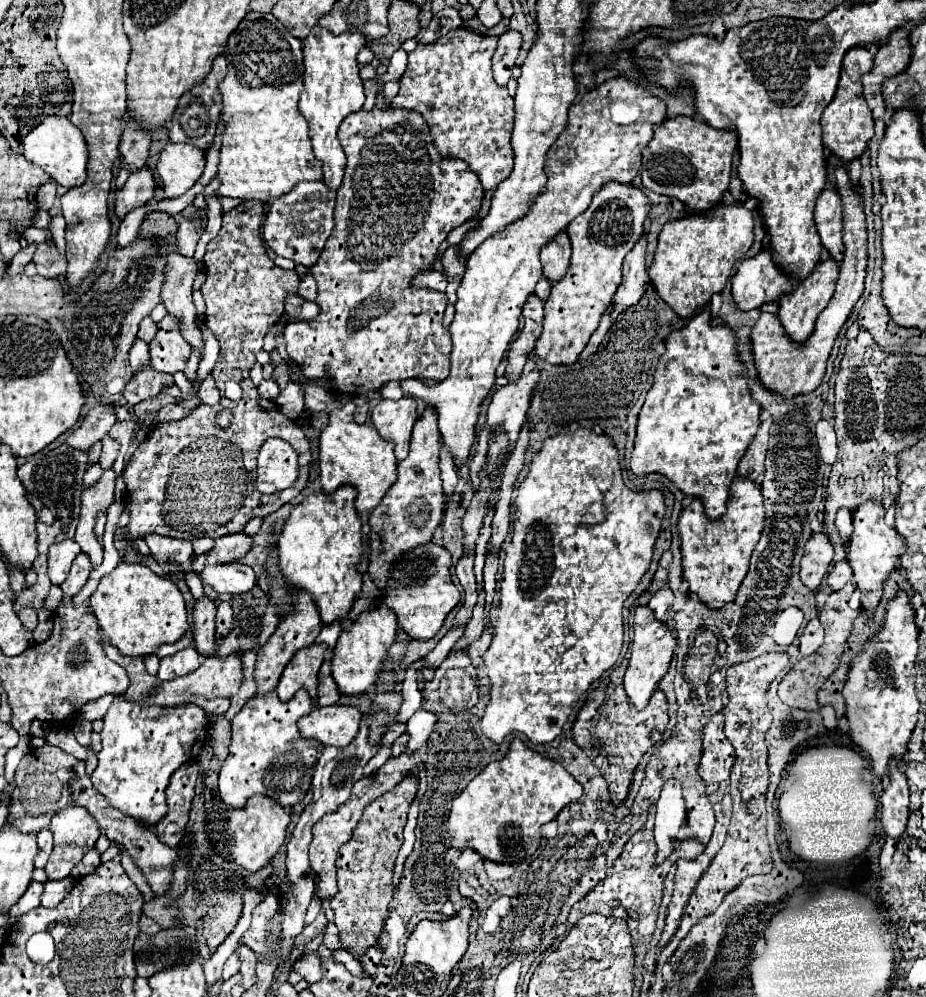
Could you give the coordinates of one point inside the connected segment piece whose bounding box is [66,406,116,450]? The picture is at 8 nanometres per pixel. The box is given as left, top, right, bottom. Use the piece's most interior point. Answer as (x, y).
(97, 424)

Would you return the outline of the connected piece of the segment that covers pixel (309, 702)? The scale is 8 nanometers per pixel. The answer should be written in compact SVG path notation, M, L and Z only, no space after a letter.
M276 690L250 698L232 720L230 754L220 770L222 802L240 808L252 794L264 794L290 808L306 794L312 782L312 770L320 756L316 740L304 738L296 722L314 710L314 700L306 690L298 690L288 702L280 702Z

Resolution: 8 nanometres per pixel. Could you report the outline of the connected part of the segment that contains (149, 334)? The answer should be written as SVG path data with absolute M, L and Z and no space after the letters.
M144 318L140 322L140 332L138 332L138 338L144 340L144 342L152 342L152 338L156 336L156 324L152 322L152 318Z

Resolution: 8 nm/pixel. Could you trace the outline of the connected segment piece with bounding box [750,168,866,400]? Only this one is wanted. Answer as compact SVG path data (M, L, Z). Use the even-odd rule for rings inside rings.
M836 168L836 182L838 182L838 192L842 196L844 202L844 260L840 262L840 276L838 276L838 284L836 284L836 292L830 300L830 304L826 306L826 310L818 316L816 322L816 330L814 334L800 346L796 346L782 330L780 320L774 314L766 314L762 312L756 326L750 332L750 342L752 342L752 354L754 354L754 366L758 370L758 380L760 384L778 394L780 398L788 400L794 398L798 394L810 394L814 392L822 378L824 378L824 370L826 370L826 360L830 356L830 350L834 346L834 340L838 336L838 332L842 330L842 326L846 324L854 304L858 302L858 298L864 292L864 276L866 276L866 216L864 216L864 208L862 208L862 194L858 190L858 186L854 186L850 182L850 176L844 168Z

